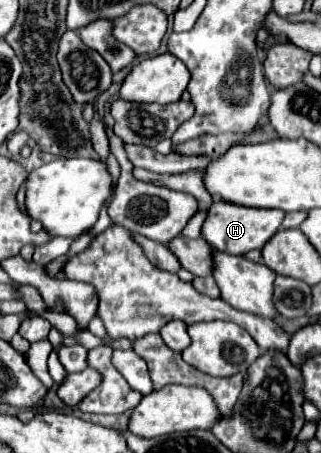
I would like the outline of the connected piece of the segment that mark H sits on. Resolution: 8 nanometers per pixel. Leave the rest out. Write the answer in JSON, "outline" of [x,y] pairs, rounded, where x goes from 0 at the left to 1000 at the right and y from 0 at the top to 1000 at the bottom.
{"outline":[[[676,442],[645,468],[639,494],[626,503],[626,521],[657,539],[657,547],[682,556],[720,556],[732,565],[757,565],[776,552],[819,547],[826,534],[869,508],[882,477],[888,477],[882,464],[769,459],[769,455],[738,455],[738,450]]]}

